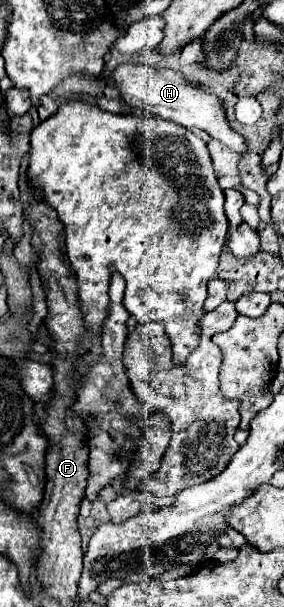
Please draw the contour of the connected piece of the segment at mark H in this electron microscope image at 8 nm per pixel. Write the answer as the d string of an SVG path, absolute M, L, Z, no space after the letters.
M122 63L112 71L112 83L120 91L120 97L126 105L142 107L142 109L150 111L152 115L174 121L174 123L178 123L186 129L196 127L196 129L208 133L212 139L226 145L228 149L232 149L236 153L246 153L246 149L248 149L246 139L228 125L226 113L224 113L224 107L222 107L220 99L216 95L212 95L208 91L202 91L196 85L192 85L180 71L154 69L150 65Z

